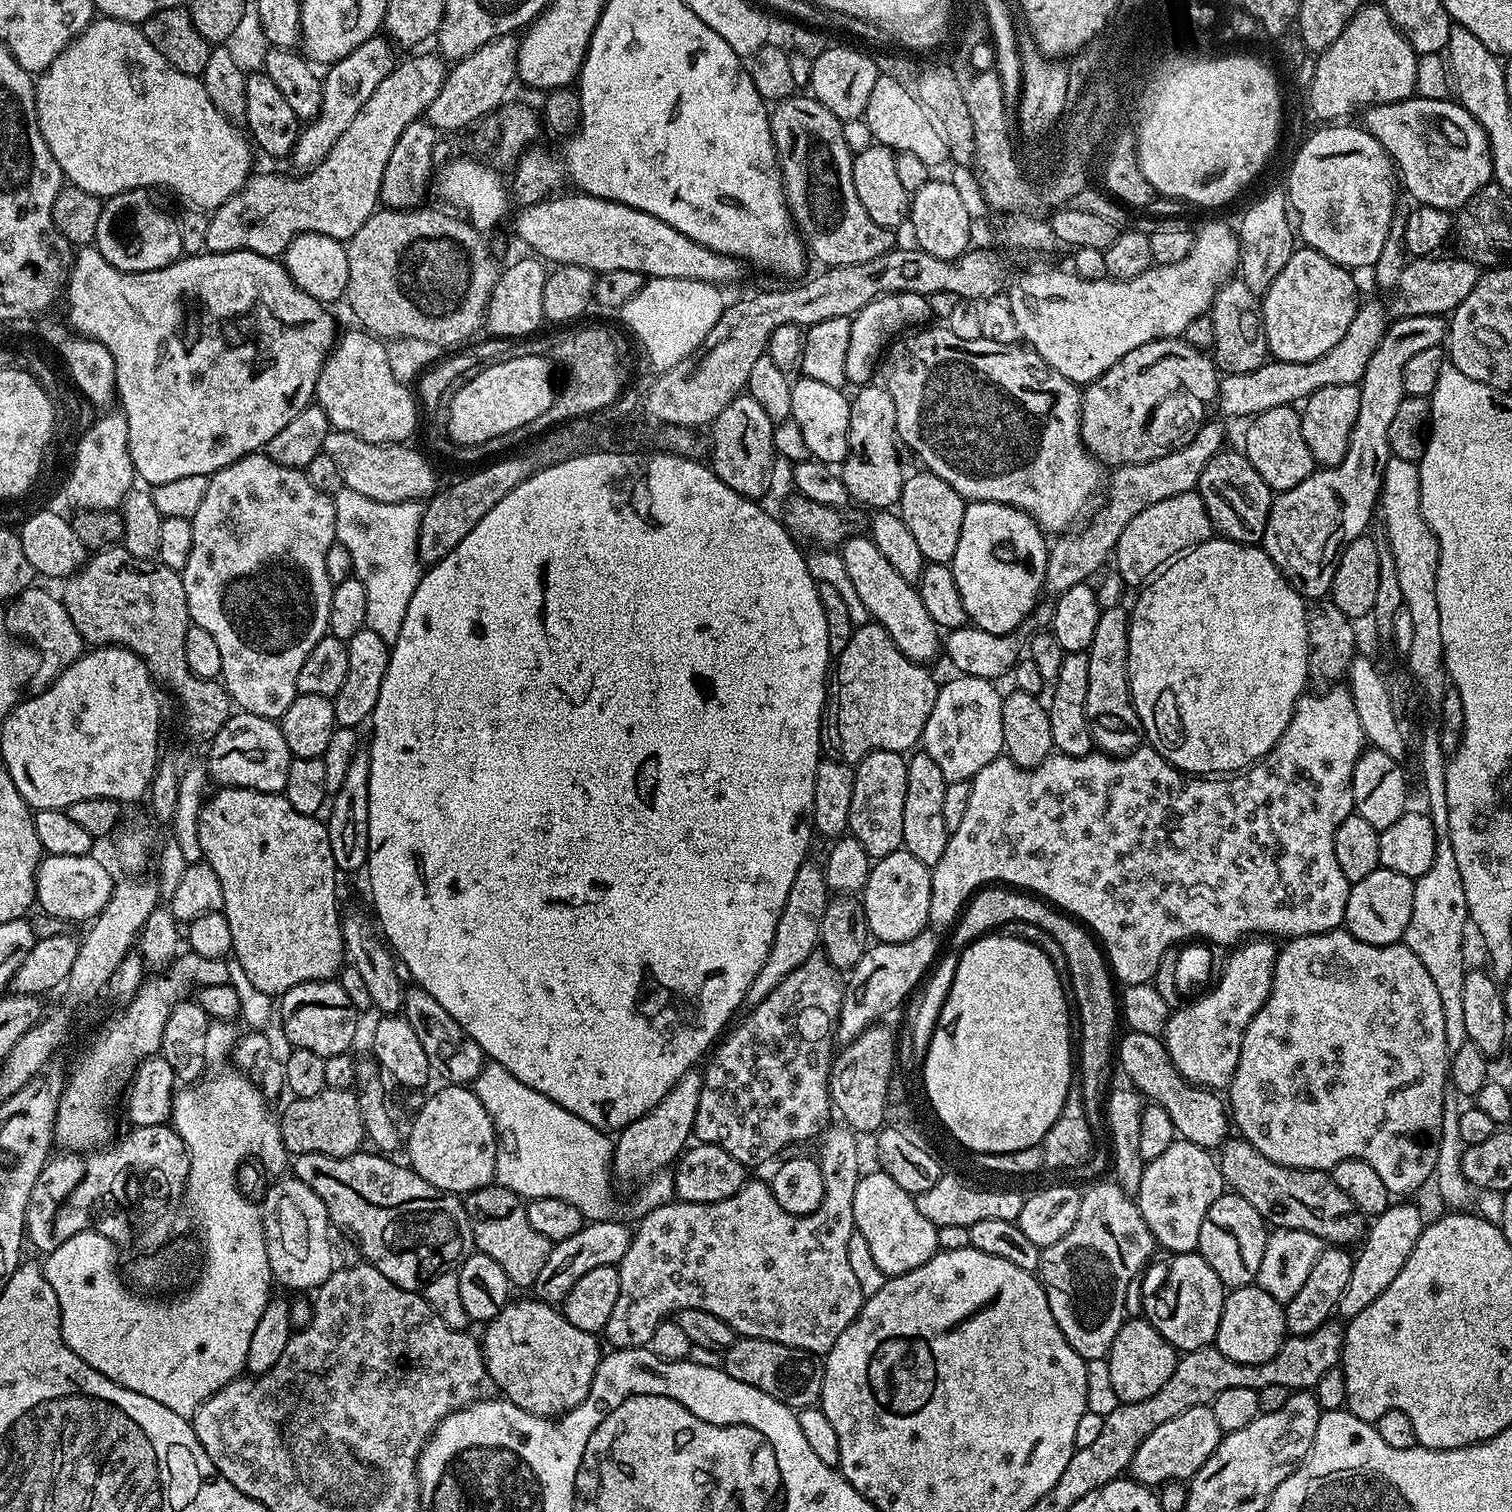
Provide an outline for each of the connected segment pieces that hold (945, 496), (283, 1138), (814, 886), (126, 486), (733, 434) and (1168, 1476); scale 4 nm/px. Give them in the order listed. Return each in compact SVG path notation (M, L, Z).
M919 470L907 477L902 486L898 511L902 522L910 530L910 535L918 541L925 561L930 564L951 565L954 550L958 550L958 538L962 534L962 518L966 501L964 497L950 486L950 482L942 482L932 472Z
M324 1088L314 1098L289 1099L284 1113L279 1113L280 1142L285 1153L292 1152L293 1157L302 1154L326 1154L327 1156L353 1156L355 1152L361 1151L365 1143L364 1123L362 1122L362 1110L358 1106L358 1098L352 1090L334 1090Z
M804 863L798 874L794 874L790 894L786 894L786 906L778 918L778 930L774 930L774 942L766 954L762 970L758 970L754 982L750 982L748 992L744 995L745 1005L755 1006L762 1002L762 998L766 998L766 994L770 994L770 990L774 990L774 986L778 986L782 978L786 978L786 974L798 970L798 966L802 966L806 958L814 955L820 942L822 914L826 914L829 899L830 889L824 880L823 867L819 863Z
M112 411L97 415L92 420L91 427L82 436L83 448L80 448L79 459L75 461L75 475L72 475L71 481L71 494L76 501L89 507L102 507L107 514L119 509L126 494L134 486L132 459L128 453L126 418L123 411Z
M747 394L735 396L726 410L722 410L722 414L718 414L718 418L710 425L712 473L722 478L730 490L742 494L748 500L763 501L763 496L768 492L768 483L772 480L772 460L776 456L773 427L766 410L762 410L762 406L758 406L758 402L754 402L754 398Z
M1211 1407L1188 1408L1182 1414L1178 1414L1178 1418L1162 1422L1162 1426L1158 1426L1154 1434L1145 1438L1142 1446L1138 1446L1132 1459L1131 1479L1145 1486L1157 1486L1156 1484L1164 1484L1167 1480L1187 1482L1206 1462L1206 1458L1214 1454L1214 1450L1220 1445L1221 1435Z

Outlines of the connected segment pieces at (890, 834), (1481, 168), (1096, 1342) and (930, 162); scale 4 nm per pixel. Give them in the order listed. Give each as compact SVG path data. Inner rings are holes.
M871 752L855 765L854 794L850 798L848 832L873 861L901 851L902 809L906 806L908 761L899 752Z
M1411 96L1398 103L1377 104L1363 111L1362 126L1387 150L1402 176L1405 188L1419 205L1434 206L1447 212L1463 209L1470 197L1491 183L1492 156L1489 154L1488 139L1480 123L1458 102L1445 98L1424 99Z
M1108 1182L1083 1189L1078 1218L1074 1218L1070 1234L1062 1234L1058 1242L1041 1251L1038 1279L1050 1302L1050 1314L1054 1314L1054 1322L1058 1322L1058 1330L1062 1330L1066 1342L1074 1346L1074 1350L1084 1361L1103 1360L1107 1357L1110 1346L1126 1319L1126 1290L1130 1282L1141 1275L1139 1272L1143 1270L1144 1263L1152 1256L1152 1248L1154 1249L1152 1231L1142 1218L1140 1205L1114 1182Z
M880 75L876 79L862 118L866 126L870 126L870 134L875 143L885 144L895 153L914 154L921 162L926 162L930 170L936 170L943 160L949 159L946 142L942 142L942 137L934 131L922 106L918 106L918 102L914 102L912 95L899 82L894 82L894 78Z

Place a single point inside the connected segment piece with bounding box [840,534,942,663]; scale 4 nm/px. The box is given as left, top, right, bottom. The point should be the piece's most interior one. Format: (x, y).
(893, 602)

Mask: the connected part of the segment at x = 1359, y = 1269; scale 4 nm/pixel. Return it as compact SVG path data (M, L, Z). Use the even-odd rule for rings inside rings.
M1412 1202L1391 1203L1382 1215L1373 1219L1367 1229L1361 1243L1363 1246L1353 1259L1351 1280L1337 1304L1336 1314L1341 1321L1346 1322L1356 1317L1366 1306L1370 1306L1374 1298L1378 1298L1382 1290L1386 1290L1390 1282L1398 1276L1406 1258L1413 1252L1418 1238L1424 1232L1425 1221L1419 1208L1408 1203Z

